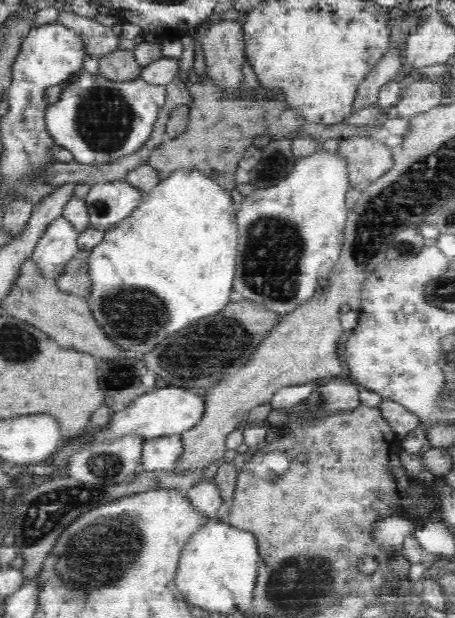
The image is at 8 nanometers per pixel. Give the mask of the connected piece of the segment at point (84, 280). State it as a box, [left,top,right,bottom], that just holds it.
[56,251,91,298]

